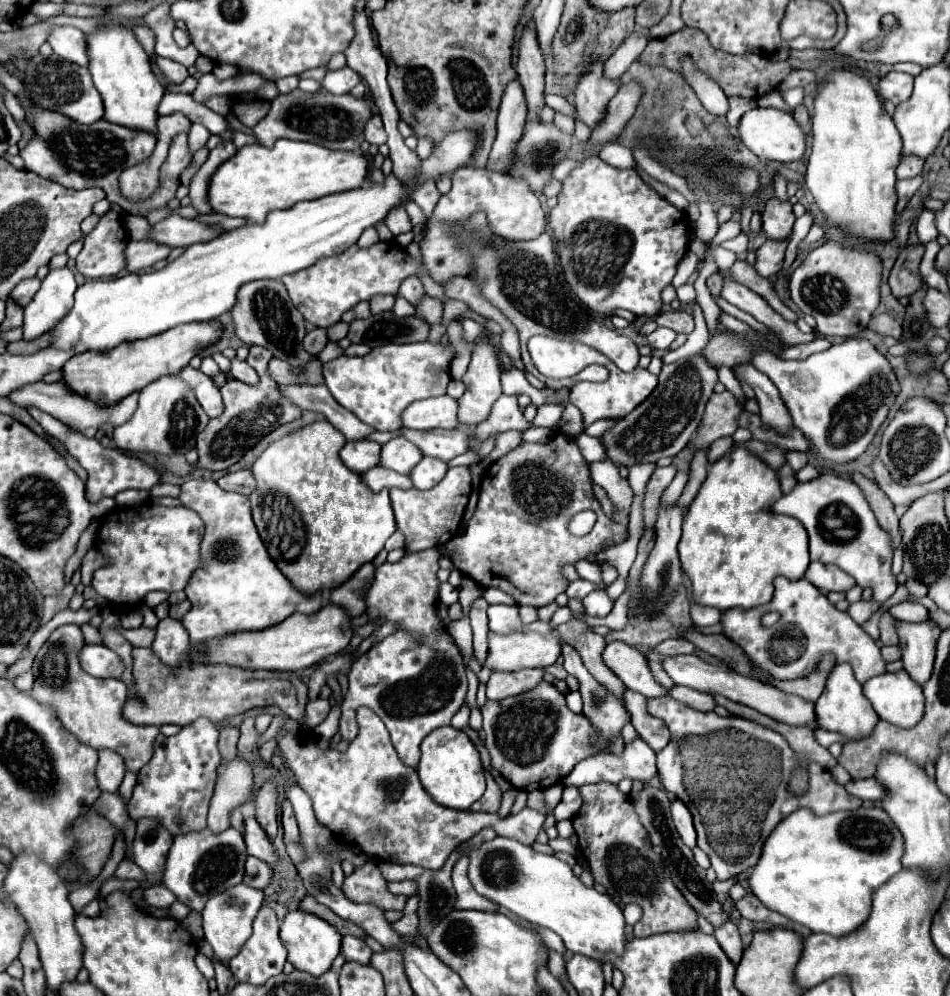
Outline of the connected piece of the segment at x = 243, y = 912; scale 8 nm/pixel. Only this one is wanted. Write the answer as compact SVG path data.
M246 884L230 886L224 892L212 896L206 902L206 908L202 910L204 938L214 948L214 954L216 954L216 958L220 962L222 960L230 960L242 948L242 944L250 938L250 934L252 934L252 920L258 914L262 902L264 902L264 892L256 890L256 888L250 888Z

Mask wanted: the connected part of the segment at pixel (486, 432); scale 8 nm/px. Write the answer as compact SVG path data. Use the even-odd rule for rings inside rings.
M500 396L492 406L490 416L476 426L474 434L480 440L486 440L490 434L500 434L500 432L506 432L506 430L534 428L532 422L524 420L524 416L520 416L520 414L522 412L516 404L516 396Z

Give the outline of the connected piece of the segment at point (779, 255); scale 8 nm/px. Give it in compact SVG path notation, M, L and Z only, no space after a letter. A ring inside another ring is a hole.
M768 238L758 250L756 250L756 272L764 278L772 278L774 274L778 274L782 270L782 262L784 262L784 252L788 246L790 238L784 240L772 240Z

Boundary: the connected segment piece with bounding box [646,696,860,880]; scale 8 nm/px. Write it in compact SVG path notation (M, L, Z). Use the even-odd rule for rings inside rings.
M670 696L662 698L648 698L646 710L650 716L662 718L672 734L672 740L664 750L660 750L658 756L658 776L668 792L672 792L678 800L686 804L694 818L694 828L698 832L698 848L702 848L716 872L718 880L736 878L744 870L752 868L760 854L766 838L772 834L772 830L794 810L808 808L818 816L838 812L838 810L856 810L860 808L860 800L856 796L850 796L844 786L836 784L830 776L830 772L818 764L808 764L808 776L810 776L810 790L804 796L792 796L786 790L786 784L790 780L790 772L796 764L796 754L780 736L778 732L764 728L756 722L742 720L738 716L718 716L716 712L700 712L694 710L682 702L674 702Z

